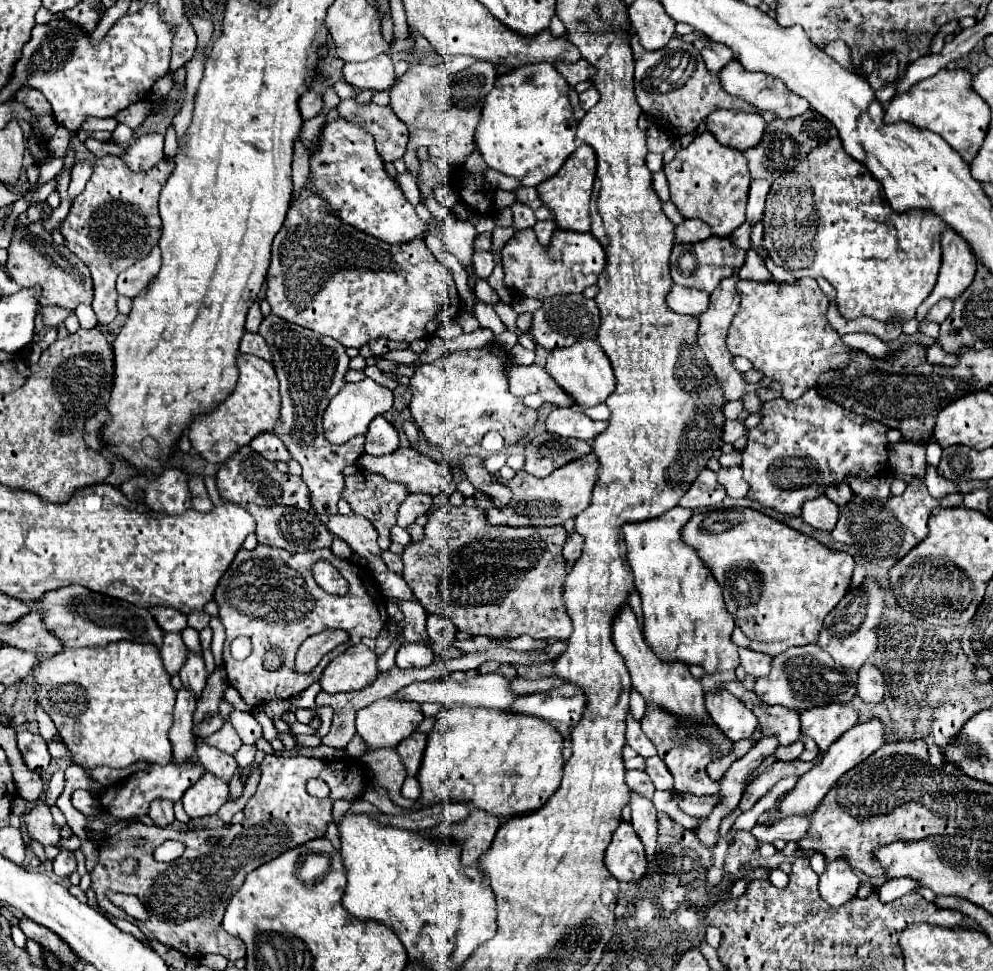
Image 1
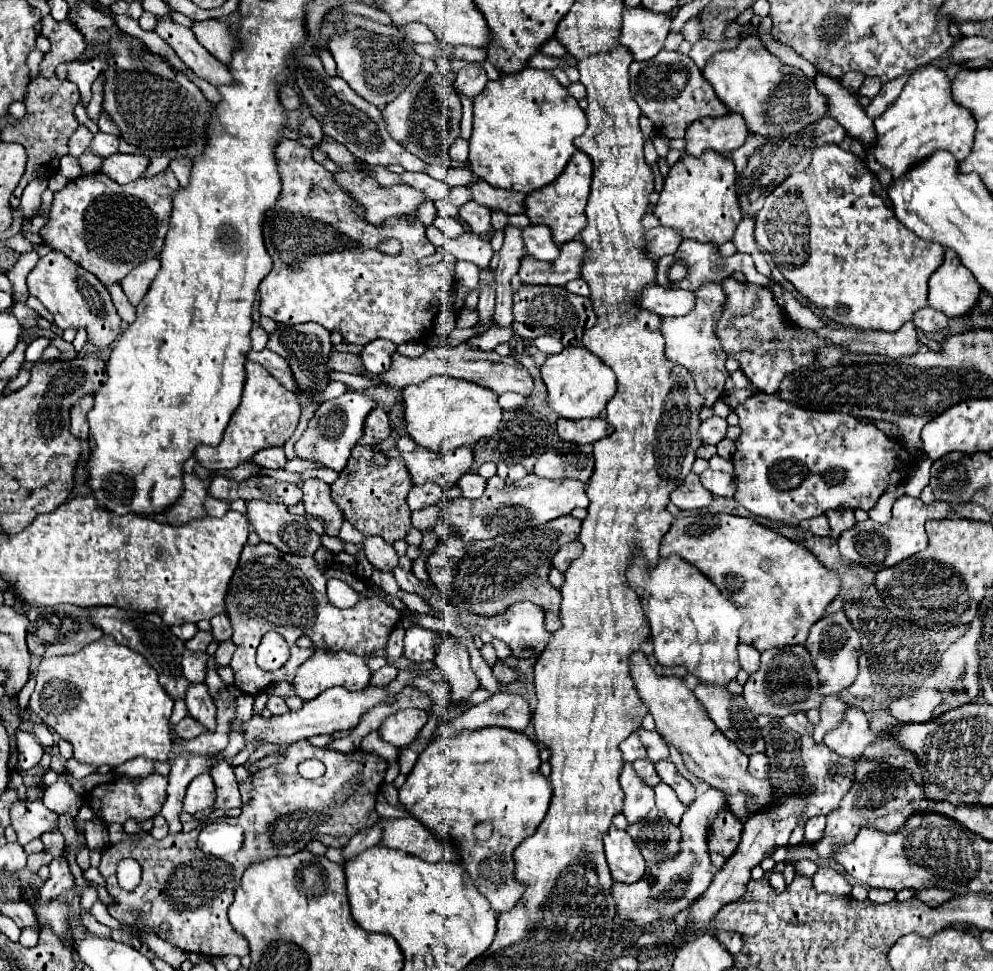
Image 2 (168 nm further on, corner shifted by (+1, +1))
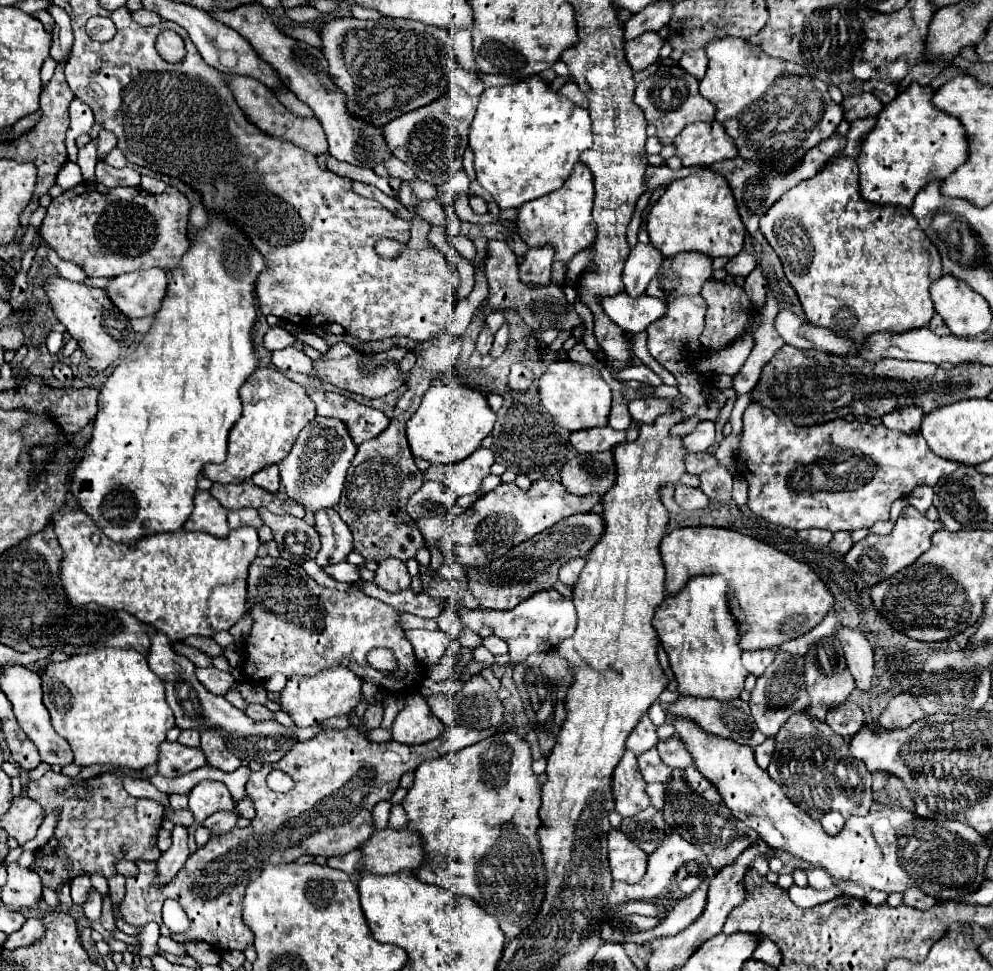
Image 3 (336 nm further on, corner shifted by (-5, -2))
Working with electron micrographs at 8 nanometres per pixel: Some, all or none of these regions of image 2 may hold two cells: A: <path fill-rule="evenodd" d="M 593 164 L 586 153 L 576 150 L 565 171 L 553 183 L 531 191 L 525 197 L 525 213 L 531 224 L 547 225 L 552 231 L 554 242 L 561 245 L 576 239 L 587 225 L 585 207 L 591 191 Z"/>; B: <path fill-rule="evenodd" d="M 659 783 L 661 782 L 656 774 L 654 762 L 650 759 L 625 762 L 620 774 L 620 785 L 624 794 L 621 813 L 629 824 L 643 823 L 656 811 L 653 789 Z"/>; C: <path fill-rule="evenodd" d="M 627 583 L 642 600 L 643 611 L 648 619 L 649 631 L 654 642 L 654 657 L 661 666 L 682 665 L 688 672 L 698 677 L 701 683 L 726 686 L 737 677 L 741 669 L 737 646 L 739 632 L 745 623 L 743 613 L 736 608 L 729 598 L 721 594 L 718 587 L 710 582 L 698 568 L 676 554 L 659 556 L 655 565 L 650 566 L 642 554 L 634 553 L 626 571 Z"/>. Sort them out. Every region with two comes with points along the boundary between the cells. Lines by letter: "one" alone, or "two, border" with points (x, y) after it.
A: one
B: two, border (631, 763), (635, 773), (652, 790)
C: one

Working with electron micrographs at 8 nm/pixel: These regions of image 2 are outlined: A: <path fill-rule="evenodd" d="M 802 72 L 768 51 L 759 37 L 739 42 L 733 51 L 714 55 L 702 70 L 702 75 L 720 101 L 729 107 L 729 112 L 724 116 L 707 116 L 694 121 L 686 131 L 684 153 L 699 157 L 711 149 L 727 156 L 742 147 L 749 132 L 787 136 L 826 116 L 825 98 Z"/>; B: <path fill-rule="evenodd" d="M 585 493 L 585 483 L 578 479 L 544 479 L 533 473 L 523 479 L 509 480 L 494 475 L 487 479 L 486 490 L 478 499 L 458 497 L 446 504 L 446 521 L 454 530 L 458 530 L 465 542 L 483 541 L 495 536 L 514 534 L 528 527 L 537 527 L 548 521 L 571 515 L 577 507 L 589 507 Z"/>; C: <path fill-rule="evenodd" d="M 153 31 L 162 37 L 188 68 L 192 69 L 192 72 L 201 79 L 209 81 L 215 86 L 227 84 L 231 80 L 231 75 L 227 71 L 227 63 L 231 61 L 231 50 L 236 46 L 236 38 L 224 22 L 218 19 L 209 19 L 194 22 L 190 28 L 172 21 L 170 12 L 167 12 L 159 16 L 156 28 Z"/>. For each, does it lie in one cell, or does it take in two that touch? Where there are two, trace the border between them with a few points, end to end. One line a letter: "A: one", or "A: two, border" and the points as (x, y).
A: two, border (729, 112), (737, 112), (749, 131)
B: one
C: two, border (191, 28), (195, 38), (226, 65)

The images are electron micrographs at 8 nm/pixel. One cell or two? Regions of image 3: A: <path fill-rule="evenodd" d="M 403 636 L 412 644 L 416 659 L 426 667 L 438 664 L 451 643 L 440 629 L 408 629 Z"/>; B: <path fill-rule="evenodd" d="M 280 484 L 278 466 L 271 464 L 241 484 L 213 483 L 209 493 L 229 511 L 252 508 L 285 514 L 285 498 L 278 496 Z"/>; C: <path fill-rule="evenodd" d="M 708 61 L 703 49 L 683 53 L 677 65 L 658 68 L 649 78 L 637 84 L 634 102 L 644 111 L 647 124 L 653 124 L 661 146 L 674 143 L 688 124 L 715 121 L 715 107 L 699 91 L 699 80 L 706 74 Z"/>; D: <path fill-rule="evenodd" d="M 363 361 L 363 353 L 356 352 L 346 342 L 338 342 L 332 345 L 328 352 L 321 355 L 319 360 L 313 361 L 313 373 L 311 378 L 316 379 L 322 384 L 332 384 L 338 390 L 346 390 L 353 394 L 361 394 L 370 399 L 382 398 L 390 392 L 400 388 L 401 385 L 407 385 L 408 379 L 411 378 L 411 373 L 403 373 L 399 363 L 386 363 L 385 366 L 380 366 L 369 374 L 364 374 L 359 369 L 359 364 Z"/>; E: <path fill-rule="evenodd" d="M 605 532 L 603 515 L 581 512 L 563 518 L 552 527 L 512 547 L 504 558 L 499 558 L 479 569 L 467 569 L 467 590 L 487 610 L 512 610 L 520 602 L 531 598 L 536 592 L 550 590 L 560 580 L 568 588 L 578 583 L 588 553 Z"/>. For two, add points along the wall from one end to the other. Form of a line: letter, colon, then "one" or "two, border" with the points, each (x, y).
A: one
B: two, border (250, 479), (267, 492), (277, 494)
C: two, border (677, 64), (687, 73), (698, 80)
D: one
E: two, border (585, 558), (578, 556), (567, 561), (558, 570), (559, 579)

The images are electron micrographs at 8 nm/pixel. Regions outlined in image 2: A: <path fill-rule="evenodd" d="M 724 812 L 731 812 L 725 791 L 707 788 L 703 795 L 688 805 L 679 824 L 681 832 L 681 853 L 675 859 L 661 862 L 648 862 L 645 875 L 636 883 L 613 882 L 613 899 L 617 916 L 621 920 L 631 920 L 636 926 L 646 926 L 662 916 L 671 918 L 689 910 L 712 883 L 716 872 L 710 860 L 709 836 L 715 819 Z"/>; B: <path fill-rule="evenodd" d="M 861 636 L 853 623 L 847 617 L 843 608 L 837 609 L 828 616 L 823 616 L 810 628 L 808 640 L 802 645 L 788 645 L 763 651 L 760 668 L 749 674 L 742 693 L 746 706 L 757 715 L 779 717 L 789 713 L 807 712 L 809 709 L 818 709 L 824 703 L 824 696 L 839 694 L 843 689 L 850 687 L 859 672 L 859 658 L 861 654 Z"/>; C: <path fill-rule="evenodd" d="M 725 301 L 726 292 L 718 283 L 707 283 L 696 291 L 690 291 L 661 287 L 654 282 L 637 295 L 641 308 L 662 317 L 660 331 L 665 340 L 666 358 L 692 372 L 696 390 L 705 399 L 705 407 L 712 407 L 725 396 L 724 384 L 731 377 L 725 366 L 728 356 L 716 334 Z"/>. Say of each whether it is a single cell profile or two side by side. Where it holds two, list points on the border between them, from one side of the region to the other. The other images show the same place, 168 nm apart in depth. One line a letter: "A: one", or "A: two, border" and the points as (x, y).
A: one
B: two, border (804, 644), (817, 671), (820, 681), (818, 690), (824, 695)
C: two, border (695, 291), (695, 303), (688, 312), (683, 315), (662, 317)

